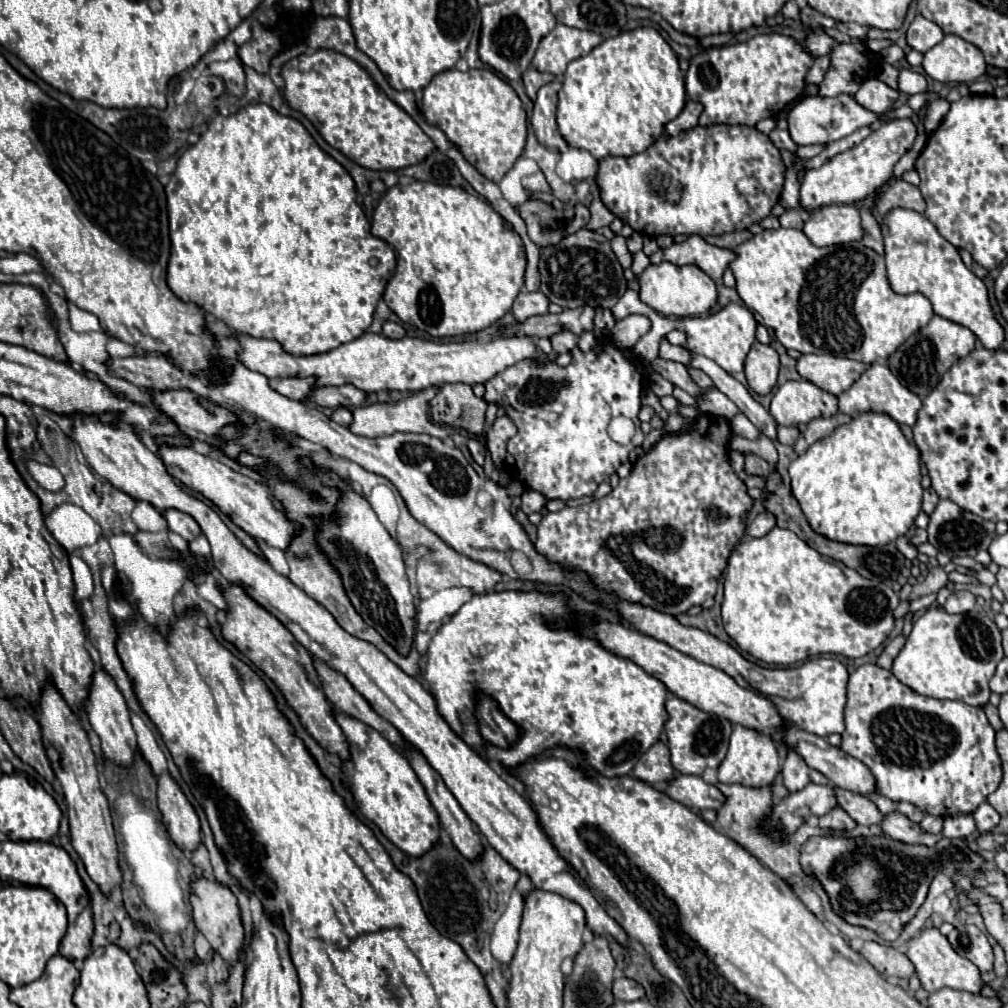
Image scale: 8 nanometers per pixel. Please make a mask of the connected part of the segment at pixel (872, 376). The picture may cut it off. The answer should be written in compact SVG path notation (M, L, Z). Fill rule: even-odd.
M872 363L854 383L850 389L842 391L842 395L838 395L838 411L844 413L844 415L858 415L858 413L864 413L864 411L880 411L880 413L886 413L890 415L896 423L906 423L906 425L914 425L916 421L916 413L920 409L922 401L916 393L908 391L894 375L892 371L886 367L886 365L880 365L880 363Z

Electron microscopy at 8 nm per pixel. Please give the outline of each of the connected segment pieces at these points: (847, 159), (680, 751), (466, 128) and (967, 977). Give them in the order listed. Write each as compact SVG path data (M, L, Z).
M894 119L884 123L880 129L872 131L872 135L866 137L860 145L828 159L820 169L806 171L800 183L800 207L804 211L812 211L822 205L830 205L832 201L862 201L868 193L872 193L892 177L894 165L906 151L912 149L914 139L916 125L911 119Z
M672 695L666 701L668 721L664 723L664 731L668 735L668 749L672 765L686 775L702 775L708 767L716 769L728 751L728 739L732 731L732 723L728 719L720 719L718 715L710 715L680 697Z
M470 69L466 73L462 71L444 71L438 73L430 85L424 89L424 99L422 99L422 113L428 123L440 127L450 143L458 147L458 151L464 155L464 159L474 165L486 179L498 183L510 167L516 163L516 159L522 155L524 145L526 145L526 113L522 111L522 101L518 99L516 91L500 79L496 73L488 69Z
M922 929L916 937L910 939L908 943L908 959L914 963L916 967L916 975L922 983L922 987L926 991L938 991L938 989L944 989L944 987L950 987L950 989L962 989L962 991L970 991L970 993L982 993L982 989L986 987L986 983L982 981L980 977L980 971L974 963L970 963L968 959L960 957L952 945L948 943L948 939L938 931L938 929Z

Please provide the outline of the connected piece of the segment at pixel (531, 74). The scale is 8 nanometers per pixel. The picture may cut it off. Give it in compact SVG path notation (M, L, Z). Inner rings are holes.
M530 67L530 69L524 73L524 87L526 87L526 95L534 101L534 99L536 99L538 89L540 89L542 85L546 85L546 83L554 81L554 79L556 79L554 75L550 75L550 73L540 73L538 69Z

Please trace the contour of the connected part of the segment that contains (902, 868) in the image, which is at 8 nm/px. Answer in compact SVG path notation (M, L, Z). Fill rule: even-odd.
M886 835L874 839L848 839L848 837L812 837L804 843L800 863L806 875L818 879L824 887L832 911L846 923L864 927L880 935L884 941L896 941L902 927L914 919L918 907L922 907L930 883L944 867L978 871L986 867L986 861L974 855L962 839L940 839L936 847L918 847L898 843ZM898 893L898 899L892 895Z

